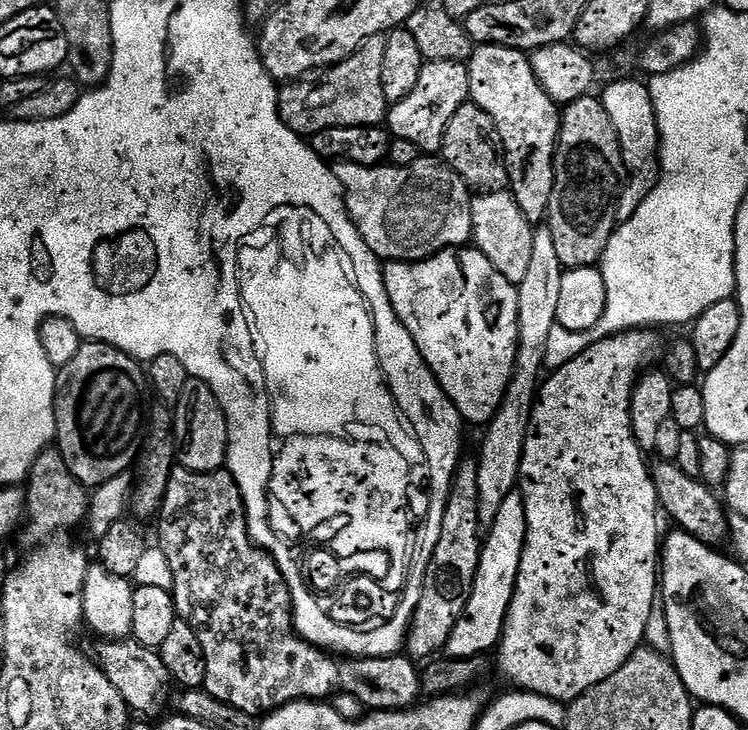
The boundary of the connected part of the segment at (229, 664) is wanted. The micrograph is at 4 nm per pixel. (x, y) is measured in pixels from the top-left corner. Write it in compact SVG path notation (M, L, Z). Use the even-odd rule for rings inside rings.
M179 466L173 467L168 479L168 489L164 495L164 505L160 507L158 521L160 520L160 548L164 551L164 560L168 563L168 572L172 575L170 591L172 601L176 604L176 614L181 620L185 620L198 634L198 642L202 642L202 654L206 654L206 682L204 691L209 692L218 702L226 702L238 710L246 710L253 714L267 714L275 708L281 708L284 704L292 704L296 700L311 700L324 702L329 699L331 692L341 688L349 692L356 700L361 700L368 710L407 710L417 703L422 696L422 672L419 667L407 655L382 656L379 658L337 658L329 654L325 649L318 648L305 640L296 630L292 619L292 595L288 589L288 583L284 581L281 568L276 565L275 559L269 556L262 548L256 547L252 542L252 536L248 533L248 515L244 512L244 499L240 493L240 487L236 485L236 479L231 472L221 470L218 472L191 472Z

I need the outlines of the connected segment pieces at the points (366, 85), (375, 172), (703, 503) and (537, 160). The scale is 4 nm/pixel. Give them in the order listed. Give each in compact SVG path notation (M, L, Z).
M386 35L375 36L356 49L355 54L346 58L341 64L333 64L325 73L325 80L317 91L310 94L302 103L285 101L280 117L290 130L302 138L311 138L318 130L337 128L338 126L374 126L383 125L390 107L387 98L382 94L382 61L386 58Z
M421 158L405 168L367 168L340 162L334 171L344 188L348 215L366 246L381 261L429 260L448 248L463 248L472 240L473 193L464 179L439 159Z
M657 459L651 465L650 471L656 499L663 515L673 520L675 527L681 532L688 532L709 546L720 546L720 543L729 539L730 513L721 497L709 488L703 480L682 474L676 463L670 460Z
M482 44L473 47L466 67L471 103L490 114L500 135L511 194L528 221L533 226L539 225L547 217L548 203L556 181L554 161L560 138L561 109L535 77L527 51Z

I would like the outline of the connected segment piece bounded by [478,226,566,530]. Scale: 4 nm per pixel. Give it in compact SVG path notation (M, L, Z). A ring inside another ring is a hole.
M547 226L537 227L534 231L534 251L530 257L530 267L526 278L516 289L518 294L518 346L516 350L516 365L512 371L512 380L506 386L506 394L494 414L494 418L488 421L483 429L484 441L480 444L478 453L478 510L480 511L480 527L486 530L498 518L498 510L502 502L506 502L506 494L517 491L520 482L520 467L522 466L522 450L526 446L526 434L530 426L532 411L536 405L536 397L540 395L542 377L546 372L548 359L548 343L550 342L550 330L558 325L558 293L562 290L562 278L566 269L558 262L558 253L554 247L554 234L550 234Z

